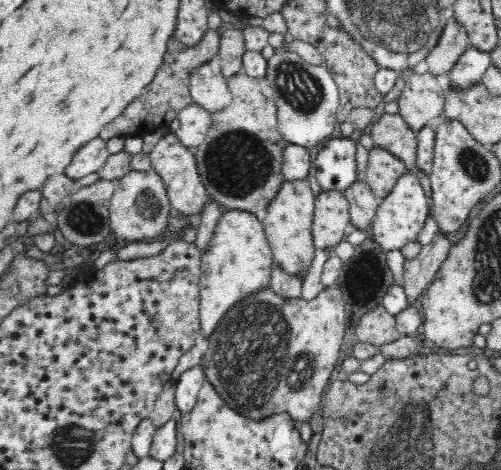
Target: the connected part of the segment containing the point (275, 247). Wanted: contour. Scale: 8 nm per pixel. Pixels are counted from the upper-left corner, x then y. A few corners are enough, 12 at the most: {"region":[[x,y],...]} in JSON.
{"region":[[307,179],[285,180],[262,221],[276,264],[312,265],[315,197]]}

